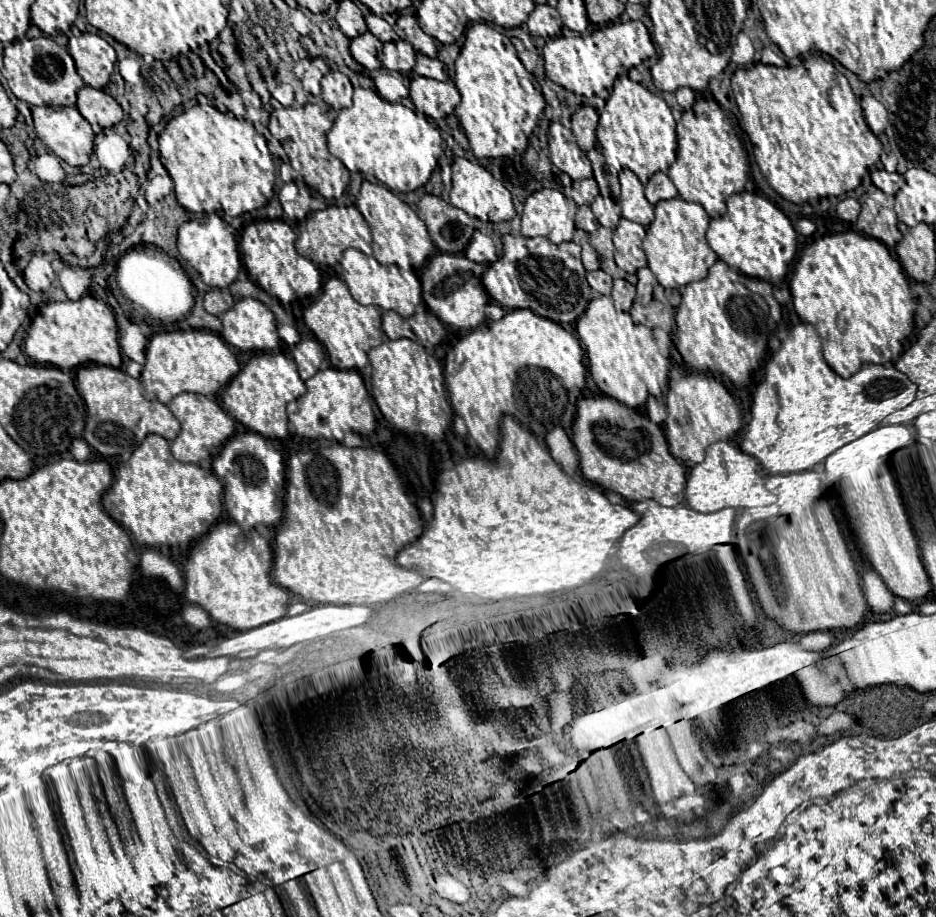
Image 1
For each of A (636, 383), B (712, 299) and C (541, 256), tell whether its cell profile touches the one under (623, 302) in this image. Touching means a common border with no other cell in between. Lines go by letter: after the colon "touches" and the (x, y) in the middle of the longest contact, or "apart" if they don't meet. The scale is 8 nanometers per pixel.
A: touches (615, 308)
B: apart
C: apart

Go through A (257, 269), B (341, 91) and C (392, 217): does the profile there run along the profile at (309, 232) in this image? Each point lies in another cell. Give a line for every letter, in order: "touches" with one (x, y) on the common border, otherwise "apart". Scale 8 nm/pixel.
A: touches (302, 255)
B: apart
C: touches (367, 223)

